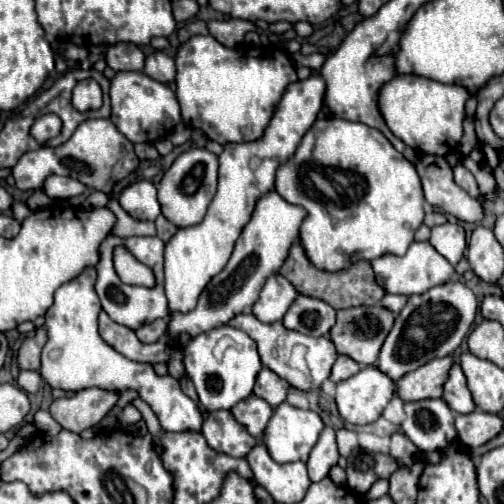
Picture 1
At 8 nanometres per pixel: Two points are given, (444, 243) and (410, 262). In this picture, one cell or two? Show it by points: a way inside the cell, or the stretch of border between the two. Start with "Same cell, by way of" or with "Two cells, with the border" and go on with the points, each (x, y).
Two cells, with the border (429, 241), (452, 266), (457, 268)

